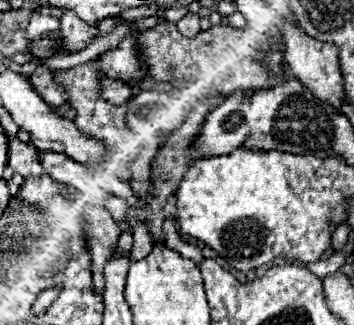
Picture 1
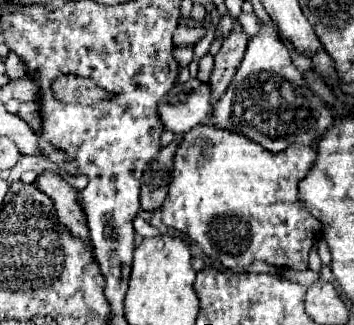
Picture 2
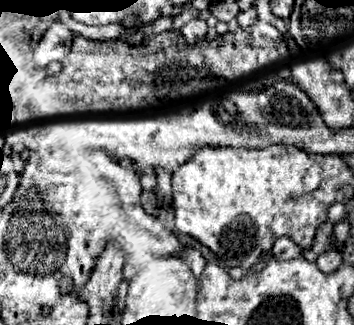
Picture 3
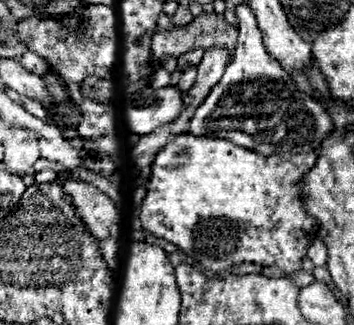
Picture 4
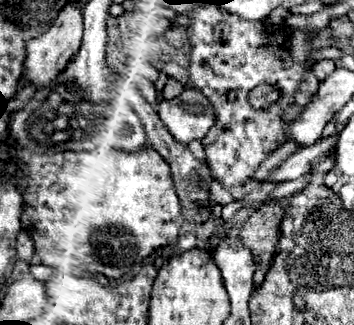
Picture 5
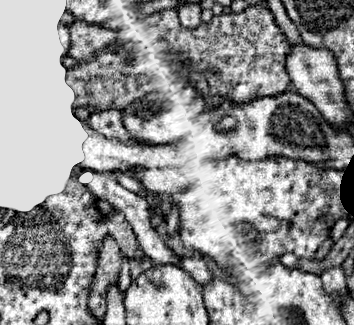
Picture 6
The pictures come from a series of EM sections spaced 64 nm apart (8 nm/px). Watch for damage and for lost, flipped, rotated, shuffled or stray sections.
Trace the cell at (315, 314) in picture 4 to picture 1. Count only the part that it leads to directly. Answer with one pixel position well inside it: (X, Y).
(343, 301)

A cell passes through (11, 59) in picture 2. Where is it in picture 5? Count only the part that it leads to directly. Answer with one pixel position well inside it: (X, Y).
(323, 69)

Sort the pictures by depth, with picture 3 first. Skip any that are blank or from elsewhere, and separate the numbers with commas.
3, 6, 1, 5, 4, 2

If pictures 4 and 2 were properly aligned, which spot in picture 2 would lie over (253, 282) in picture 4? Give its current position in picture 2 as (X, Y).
(268, 282)

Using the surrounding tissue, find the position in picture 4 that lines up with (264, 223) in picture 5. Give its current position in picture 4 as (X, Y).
(111, 218)

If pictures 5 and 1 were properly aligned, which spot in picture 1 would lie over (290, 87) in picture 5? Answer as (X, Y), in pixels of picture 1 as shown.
(57, 87)

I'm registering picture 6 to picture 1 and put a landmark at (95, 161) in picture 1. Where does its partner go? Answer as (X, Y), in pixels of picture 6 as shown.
(99, 160)

